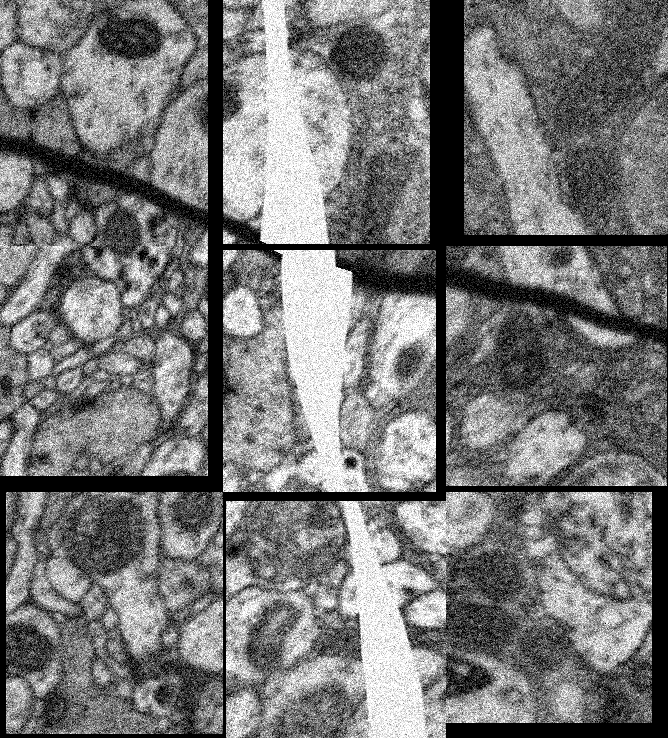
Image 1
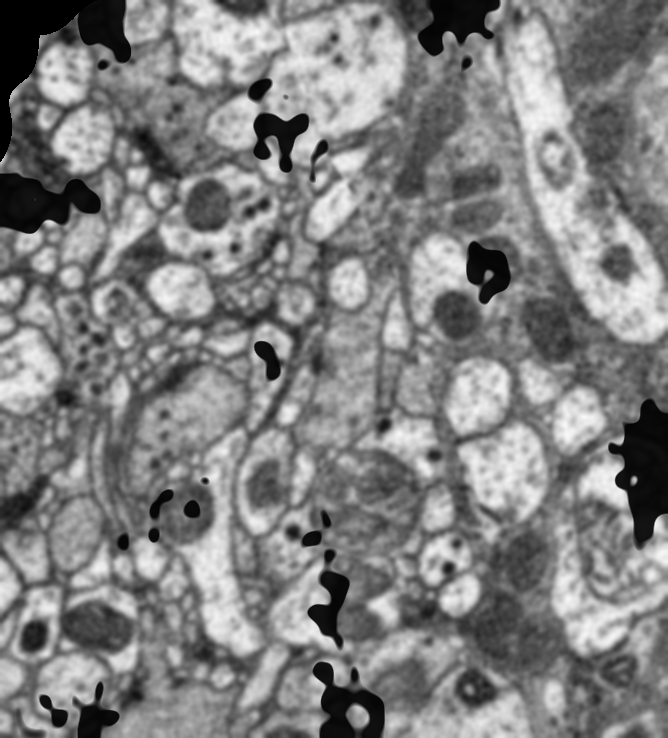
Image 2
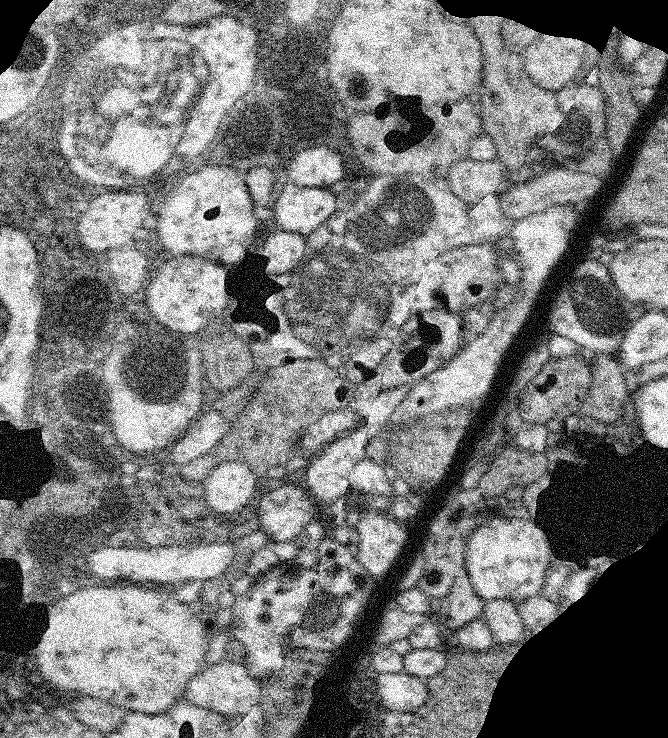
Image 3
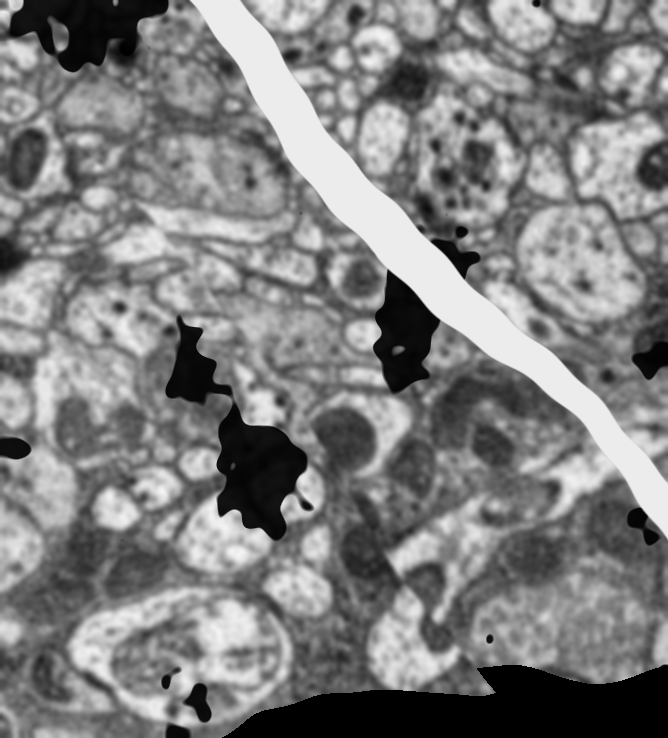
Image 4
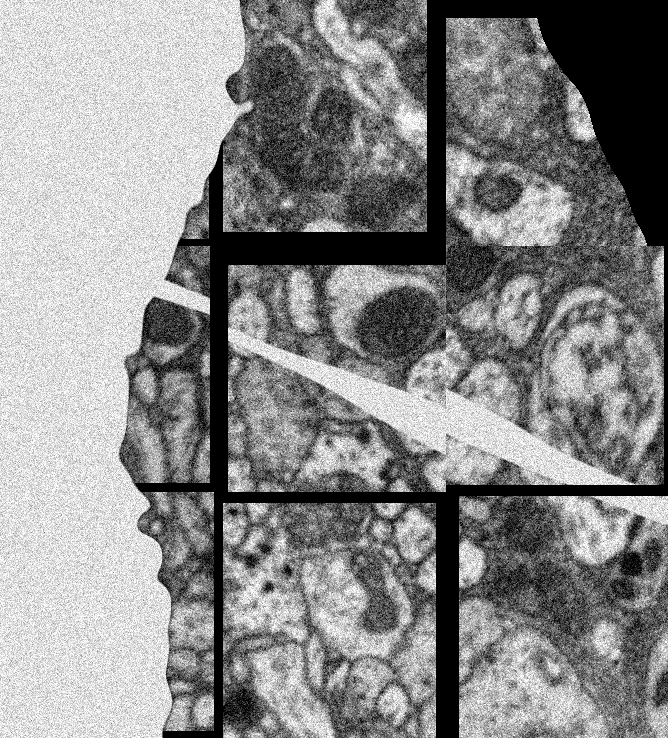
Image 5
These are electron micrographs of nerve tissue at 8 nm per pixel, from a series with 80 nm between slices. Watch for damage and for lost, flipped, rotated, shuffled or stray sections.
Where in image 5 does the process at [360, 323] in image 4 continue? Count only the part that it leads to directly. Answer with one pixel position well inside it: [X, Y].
[249, 319]

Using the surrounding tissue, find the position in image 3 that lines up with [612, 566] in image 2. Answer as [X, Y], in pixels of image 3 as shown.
[178, 78]

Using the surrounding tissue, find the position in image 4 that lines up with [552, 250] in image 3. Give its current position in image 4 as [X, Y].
[28, 286]

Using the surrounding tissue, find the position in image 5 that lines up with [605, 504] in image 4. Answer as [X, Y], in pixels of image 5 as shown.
[359, 0]

